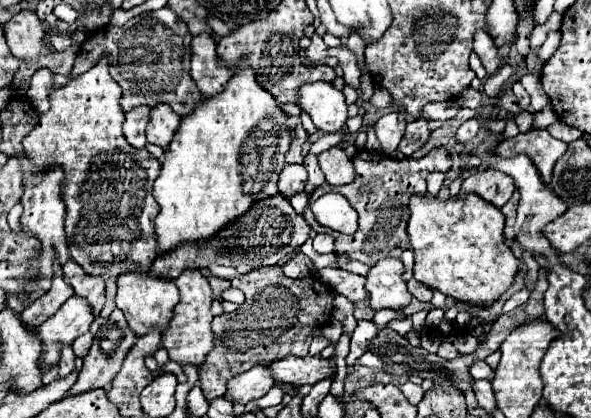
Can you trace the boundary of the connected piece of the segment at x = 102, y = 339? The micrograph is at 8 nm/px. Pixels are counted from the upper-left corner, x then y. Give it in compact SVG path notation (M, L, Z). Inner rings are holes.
M115 309L107 321L105 327L101 327L95 335L95 341L93 341L93 347L89 351L89 355L83 359L83 371L79 373L73 389L69 389L67 397L73 397L73 395L79 395L79 393L85 393L85 391L93 391L93 389L105 389L109 391L111 389L111 381L115 379L115 375L119 373L121 365L123 365L123 359L125 355L129 353L131 345L135 343L135 335L133 331L129 329L123 313L119 309Z

